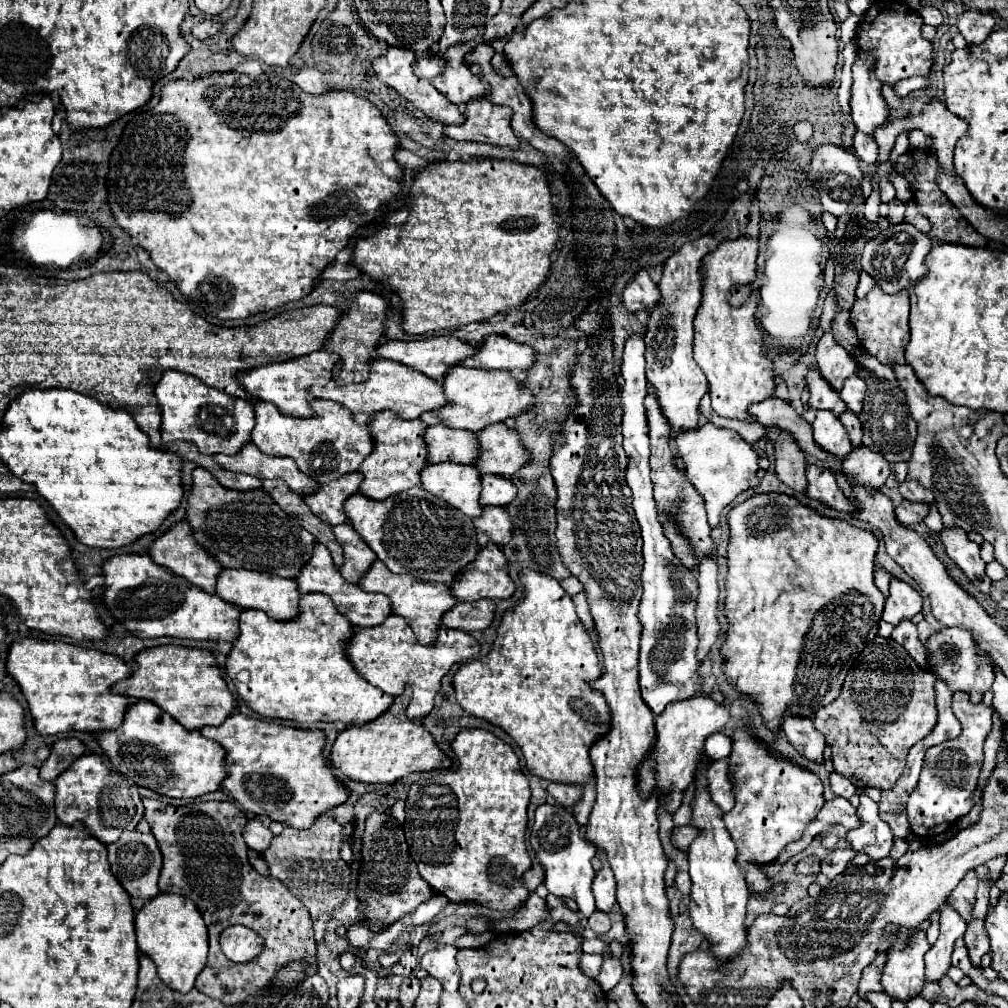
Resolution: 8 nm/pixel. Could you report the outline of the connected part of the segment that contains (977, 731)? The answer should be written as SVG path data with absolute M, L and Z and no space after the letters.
M953 693L953 713L957 719L963 719L963 731L957 739L947 741L947 759L937 751L937 759L927 757L921 777L913 793L907 801L907 819L909 827L917 837L935 837L951 827L951 823L959 821L963 815L971 811L971 793L977 787L977 777L983 765L983 741L991 731L991 715L993 707L973 705L967 693Z

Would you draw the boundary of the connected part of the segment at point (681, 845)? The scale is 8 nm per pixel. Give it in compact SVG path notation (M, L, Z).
M683 825L683 827L675 827L673 829L673 843L675 843L675 847L677 849L681 849L681 851L687 851L689 849L689 845L693 843L693 839L697 837L699 833L697 833L697 827L695 825Z

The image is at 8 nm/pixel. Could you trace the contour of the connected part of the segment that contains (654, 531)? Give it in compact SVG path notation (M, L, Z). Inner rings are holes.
M629 335L625 341L623 351L623 447L629 455L629 469L627 469L627 483L633 491L633 509L635 517L641 525L643 537L643 597L639 603L639 621L643 625L641 635L641 655L639 655L639 685L643 701L651 707L655 715L659 715L671 701L693 697L701 685L703 675L699 673L701 661L697 657L697 595L699 583L693 569L683 567L675 553L671 551L669 541L663 535L663 525L659 521L651 479L649 479L649 437L647 437L647 417L643 399L647 395L647 377L645 377L645 337L643 335Z

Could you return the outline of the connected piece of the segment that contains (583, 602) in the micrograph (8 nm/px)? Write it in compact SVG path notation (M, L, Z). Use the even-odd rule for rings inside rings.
M583 591L577 593L577 595L573 597L573 603L575 603L575 607L577 607L577 615L579 615L579 619L583 621L583 625L585 625L587 629L593 629L593 619L591 619L591 613L589 613L589 603L587 603L587 599L585 599L585 593L583 593Z

